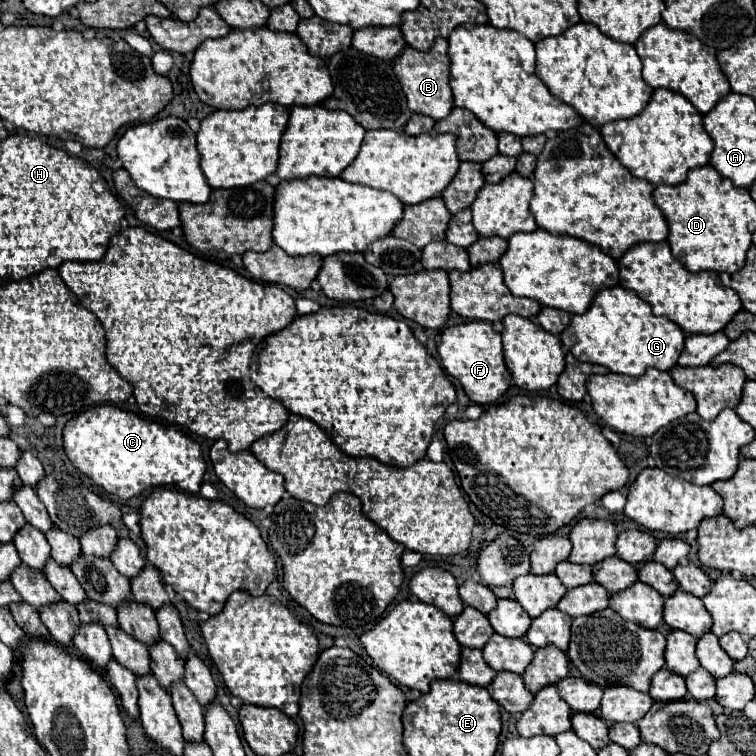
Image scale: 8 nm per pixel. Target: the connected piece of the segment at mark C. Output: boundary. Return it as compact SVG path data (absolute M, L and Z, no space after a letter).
M109 404L93 406L71 418L63 428L63 450L81 474L125 500L147 488L171 484L185 492L199 492L205 474L205 460L195 440L173 426L147 424L137 414Z

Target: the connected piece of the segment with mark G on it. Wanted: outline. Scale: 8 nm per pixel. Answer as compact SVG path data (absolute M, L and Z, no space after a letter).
M621 286L599 290L589 310L571 318L563 336L569 334L577 336L577 342L569 344L569 350L577 360L601 364L615 374L627 376L641 376L647 368L673 368L685 342L685 334L675 322L655 316L647 302Z

